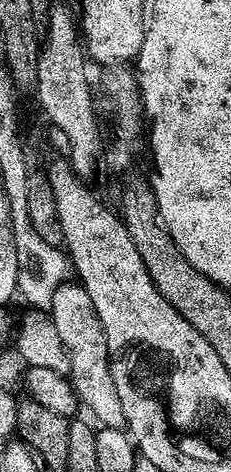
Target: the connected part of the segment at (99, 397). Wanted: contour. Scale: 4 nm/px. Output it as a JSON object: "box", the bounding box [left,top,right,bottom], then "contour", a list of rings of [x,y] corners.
{"box":[49,283,123,426],"contour":[[[64,283],[53,295],[49,316],[57,327],[57,335],[61,335],[63,352],[69,355],[67,358],[69,380],[80,399],[82,408],[88,409],[99,420],[100,426],[110,426],[111,417],[122,418],[123,412],[121,403],[117,399],[117,391],[113,387],[105,331],[101,327],[101,319],[97,319],[93,299],[89,299],[82,285]]]}

